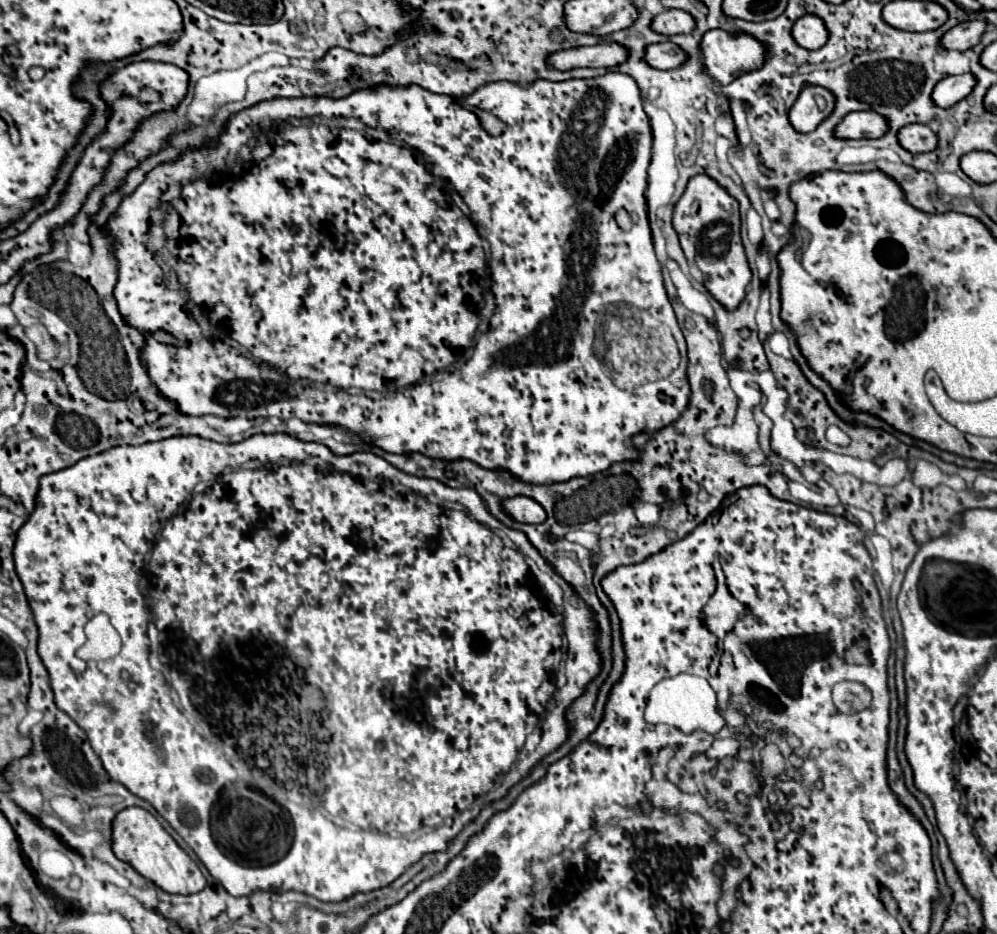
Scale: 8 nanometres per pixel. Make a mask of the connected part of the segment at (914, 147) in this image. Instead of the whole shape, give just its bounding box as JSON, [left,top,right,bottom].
[898,124,938,152]

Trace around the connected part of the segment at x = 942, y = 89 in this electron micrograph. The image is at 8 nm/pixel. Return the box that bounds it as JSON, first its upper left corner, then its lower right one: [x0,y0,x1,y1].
[932,72,976,108]

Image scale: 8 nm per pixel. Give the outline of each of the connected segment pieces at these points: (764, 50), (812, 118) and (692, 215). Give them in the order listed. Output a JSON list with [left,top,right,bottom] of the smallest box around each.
[[702,28,768,84],[788,86,836,132],[672,174,752,310]]

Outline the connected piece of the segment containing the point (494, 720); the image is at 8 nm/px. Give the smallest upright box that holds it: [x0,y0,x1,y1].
[14,432,600,902]

